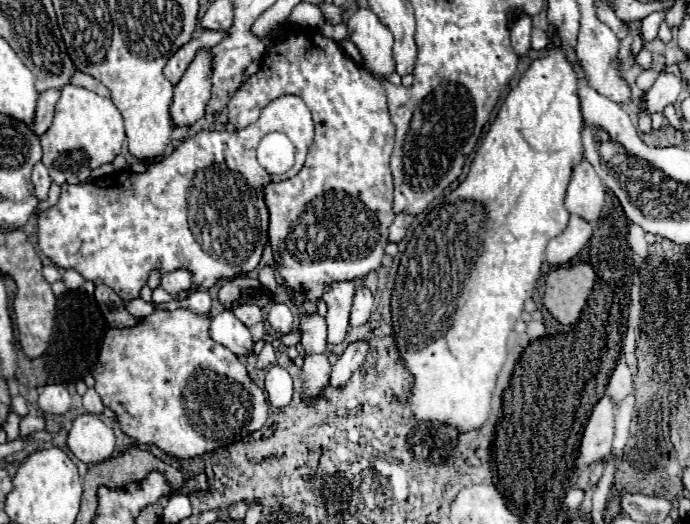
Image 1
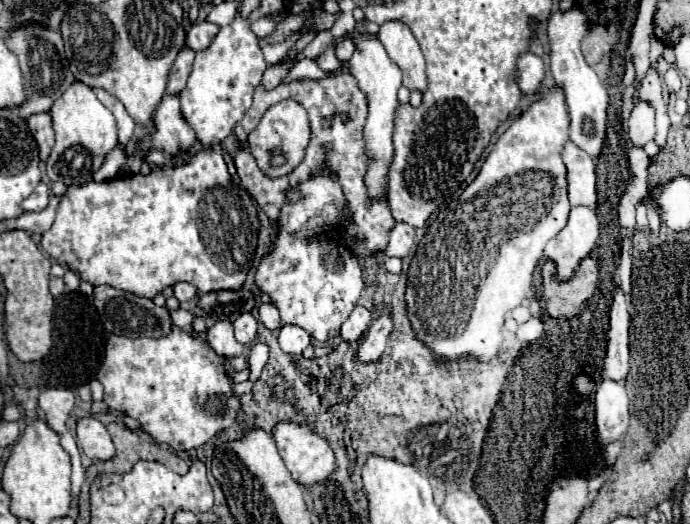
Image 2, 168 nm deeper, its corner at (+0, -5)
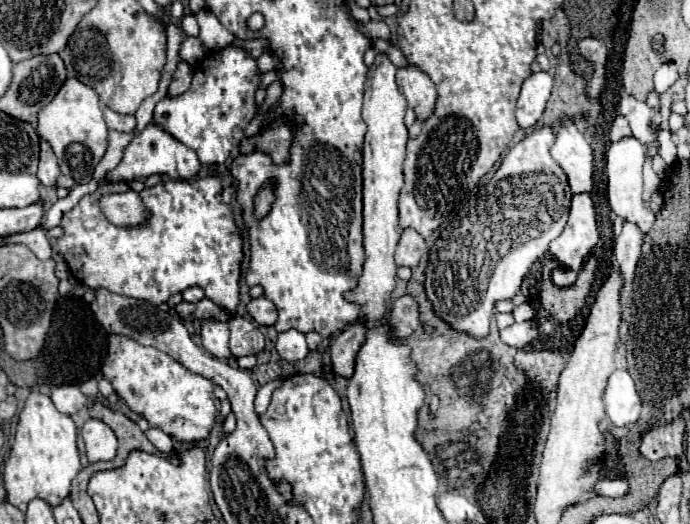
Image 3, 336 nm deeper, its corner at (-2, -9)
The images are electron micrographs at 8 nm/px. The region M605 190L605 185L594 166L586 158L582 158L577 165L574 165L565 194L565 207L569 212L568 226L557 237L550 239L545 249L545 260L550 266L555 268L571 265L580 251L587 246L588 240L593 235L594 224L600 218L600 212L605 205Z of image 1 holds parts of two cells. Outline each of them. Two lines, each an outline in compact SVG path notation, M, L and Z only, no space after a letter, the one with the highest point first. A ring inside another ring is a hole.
M582 158L572 169L565 194L566 210L594 225L605 205L605 190L594 166Z
M569 214L568 226L557 237L550 239L545 249L545 260L550 266L560 267L574 263L573 260L587 246L595 226L578 215Z

